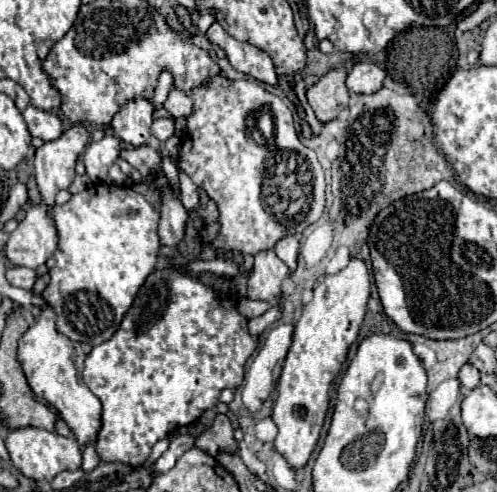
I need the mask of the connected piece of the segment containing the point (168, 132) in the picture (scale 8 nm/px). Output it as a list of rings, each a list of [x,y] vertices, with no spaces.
[[[158,118],[152,124],[152,134],[160,140],[166,142],[174,134],[174,118]]]

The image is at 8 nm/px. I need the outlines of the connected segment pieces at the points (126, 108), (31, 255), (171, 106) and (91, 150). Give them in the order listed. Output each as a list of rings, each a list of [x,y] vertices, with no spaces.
[[[146,98],[128,100],[114,114],[110,126],[114,128],[116,136],[120,136],[126,144],[132,144],[132,146],[148,144],[152,112],[154,112],[154,106],[150,100],[146,100]]]
[[[38,204],[28,208],[26,218],[10,234],[6,242],[6,258],[16,266],[36,270],[54,254],[56,242],[58,234],[54,232],[50,212],[46,212],[46,208]]]
[[[172,88],[166,102],[164,102],[164,108],[174,116],[174,118],[180,118],[180,116],[190,116],[192,112],[192,100],[190,96],[184,92],[184,90],[178,90],[178,88]]]
[[[104,136],[98,142],[90,142],[84,152],[84,166],[86,174],[92,182],[102,182],[108,176],[108,168],[116,162],[120,152],[120,140],[116,136]]]

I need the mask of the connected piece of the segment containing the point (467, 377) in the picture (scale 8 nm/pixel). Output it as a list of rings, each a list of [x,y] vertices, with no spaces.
[[[464,364],[460,368],[460,372],[458,372],[458,380],[460,380],[462,388],[468,392],[468,390],[472,390],[472,388],[476,388],[480,384],[480,372],[474,366]]]

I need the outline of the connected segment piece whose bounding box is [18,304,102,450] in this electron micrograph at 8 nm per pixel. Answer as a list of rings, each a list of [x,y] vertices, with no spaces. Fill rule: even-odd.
[[[44,304],[40,310],[40,318],[36,324],[32,324],[18,344],[18,362],[22,364],[22,370],[26,374],[26,380],[32,388],[32,392],[50,402],[58,414],[66,420],[70,430],[74,432],[76,440],[80,442],[82,450],[86,448],[86,442],[94,442],[94,436],[98,434],[100,420],[102,420],[102,404],[100,400],[90,392],[90,388],[82,382],[82,368],[84,368],[84,352],[80,348],[80,342],[72,342],[68,336],[60,334],[56,328],[56,312],[52,306]]]

